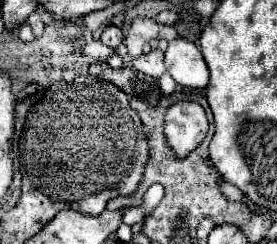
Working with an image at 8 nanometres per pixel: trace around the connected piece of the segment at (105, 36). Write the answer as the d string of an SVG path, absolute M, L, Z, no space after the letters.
M108 25L104 31L102 31L102 43L104 45L108 45L108 47L118 47L120 43L122 43L122 39L124 39L124 35L122 35L122 29L120 27L116 27L116 25Z

